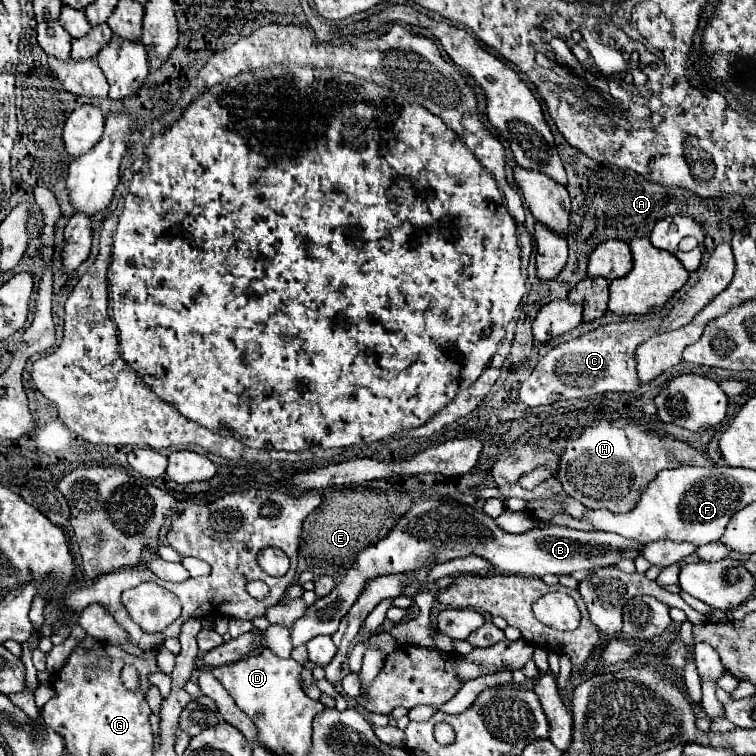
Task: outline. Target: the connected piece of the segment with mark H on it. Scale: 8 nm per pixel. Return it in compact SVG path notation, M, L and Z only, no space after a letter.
M618 419L598 421L586 427L578 437L572 437L560 457L556 477L564 491L584 507L626 513L636 507L642 491L662 469L676 469L680 465L710 467L712 463L684 441L644 433L636 423Z

